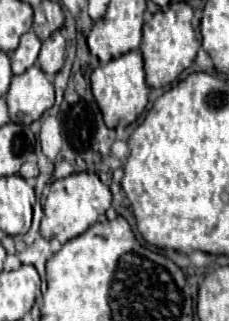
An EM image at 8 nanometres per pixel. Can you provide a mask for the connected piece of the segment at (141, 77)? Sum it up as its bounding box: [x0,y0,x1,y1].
[90,50,150,128]

